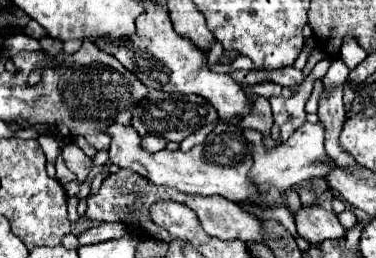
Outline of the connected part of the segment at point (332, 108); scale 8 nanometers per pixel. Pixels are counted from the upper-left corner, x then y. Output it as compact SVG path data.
M342 87L334 89L332 93L322 93L320 107L318 107L318 117L326 127L326 153L332 157L340 169L356 169L360 167L358 161L346 153L340 145L340 131L344 125L344 101L342 101Z

